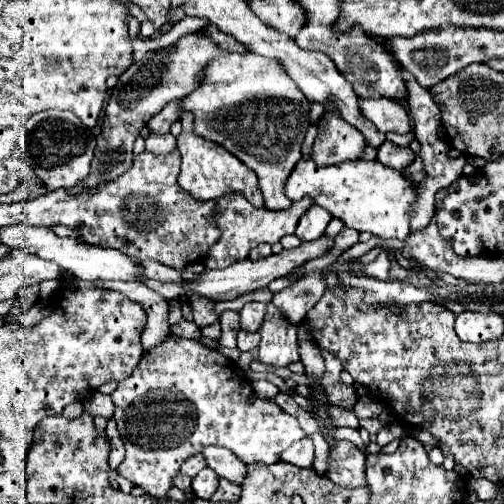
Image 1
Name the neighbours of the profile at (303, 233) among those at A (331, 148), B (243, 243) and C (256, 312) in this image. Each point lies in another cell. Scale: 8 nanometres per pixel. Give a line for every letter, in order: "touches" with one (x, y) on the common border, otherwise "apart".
A: apart
B: touches (301, 216)
C: apart

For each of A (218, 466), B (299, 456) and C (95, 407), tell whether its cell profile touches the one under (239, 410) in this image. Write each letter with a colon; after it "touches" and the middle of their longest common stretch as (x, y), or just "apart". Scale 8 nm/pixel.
A: touches (226, 449)
B: touches (290, 446)
C: touches (112, 405)

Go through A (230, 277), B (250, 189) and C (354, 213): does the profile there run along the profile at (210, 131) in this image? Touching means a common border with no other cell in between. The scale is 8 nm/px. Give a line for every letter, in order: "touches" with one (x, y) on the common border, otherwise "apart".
A: apart
B: touches (229, 152)
C: touches (288, 178)

